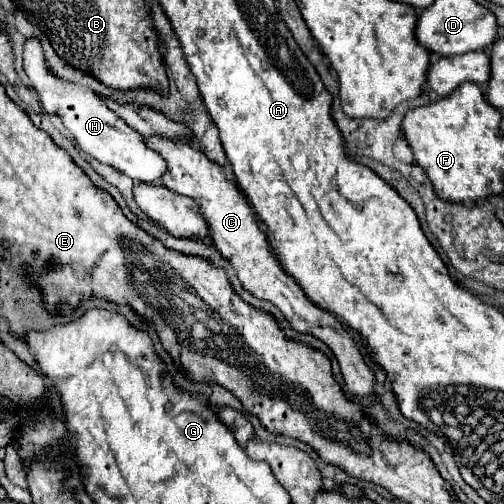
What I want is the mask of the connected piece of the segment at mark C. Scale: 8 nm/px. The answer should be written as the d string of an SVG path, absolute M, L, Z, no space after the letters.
M150 135L150 137L144 137L144 143L150 149L158 151L166 159L168 169L160 177L160 183L164 187L168 187L180 195L192 197L196 201L196 205L202 211L202 217L208 227L212 243L218 247L218 251L226 259L232 261L242 285L250 293L254 293L256 297L268 299L274 305L278 305L282 315L292 323L292 327L296 331L310 333L310 335L318 337L320 341L324 341L334 351L340 371L342 371L342 377L344 377L344 383L350 393L354 393L362 399L378 399L376 375L370 369L370 365L364 361L356 341L350 337L350 333L344 329L344 325L332 313L326 313L310 297L306 297L304 289L296 283L296 279L284 271L282 263L278 261L278 257L268 241L266 231L260 229L260 223L254 219L254 211L246 203L238 185L232 179L228 179L224 167L218 165L216 161L208 159L202 151L196 151L194 147L190 147L188 143L182 143L182 141L174 141L174 139L160 137L160 135Z

